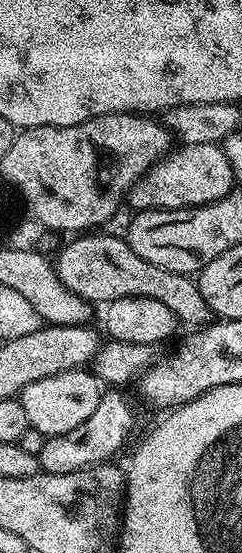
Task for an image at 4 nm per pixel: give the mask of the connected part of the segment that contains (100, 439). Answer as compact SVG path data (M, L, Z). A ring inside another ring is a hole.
M118 391L105 392L99 401L98 407L95 408L94 414L86 419L85 423L74 427L73 431L63 432L62 435L50 436L45 438L42 449L39 451L38 459L41 470L50 474L69 474L70 471L84 469L88 465L95 465L107 462L127 440L129 434L124 429L124 413L127 413L129 404L124 401Z

